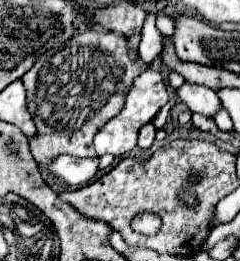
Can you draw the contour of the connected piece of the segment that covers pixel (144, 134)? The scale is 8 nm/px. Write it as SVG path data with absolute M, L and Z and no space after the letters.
M147 122L145 126L141 126L141 130L139 130L139 146L141 148L149 148L151 144L153 144L153 140L155 140L155 126L153 126L153 122Z

